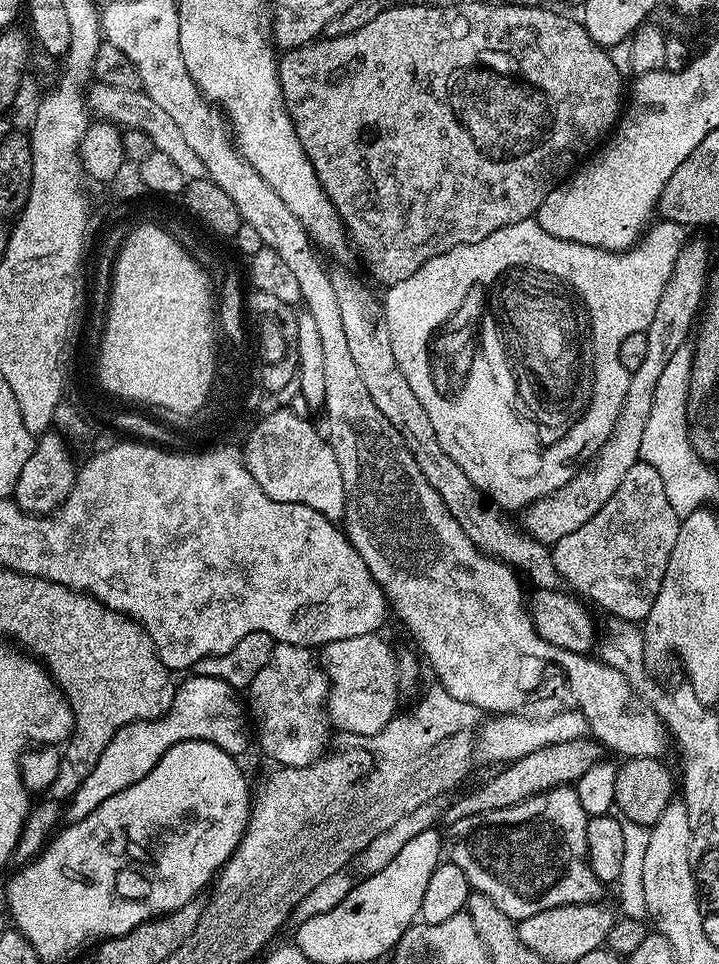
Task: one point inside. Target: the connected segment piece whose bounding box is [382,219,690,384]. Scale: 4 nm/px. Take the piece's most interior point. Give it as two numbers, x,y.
619,291

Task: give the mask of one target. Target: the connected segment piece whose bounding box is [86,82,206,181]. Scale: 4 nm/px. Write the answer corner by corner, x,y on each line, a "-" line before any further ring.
96,82
87,89
86,99
93,117
109,124
119,124
121,129
143,130
145,134
149,135
150,142
154,142
156,151
166,154
172,159
175,168
184,175
185,181
205,179
206,166
202,166
198,154
194,154
194,150
190,150
190,145
178,131
174,118
165,114
154,103
154,98
150,98
143,90
118,90
118,86
106,86

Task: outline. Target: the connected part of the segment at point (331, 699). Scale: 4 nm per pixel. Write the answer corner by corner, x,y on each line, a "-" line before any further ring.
374,632
358,634
358,638
342,638
322,648
322,667
328,675
328,719
333,729
341,728
349,737
378,734
398,714
402,685
398,656
382,637

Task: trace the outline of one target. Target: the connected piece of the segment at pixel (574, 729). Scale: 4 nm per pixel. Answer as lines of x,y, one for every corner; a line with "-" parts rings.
576,710
544,714
539,718
541,720
532,720
536,718
528,714
502,714
485,719
476,733
475,759
504,766
547,744
557,744
563,740
582,740
589,735
586,718

